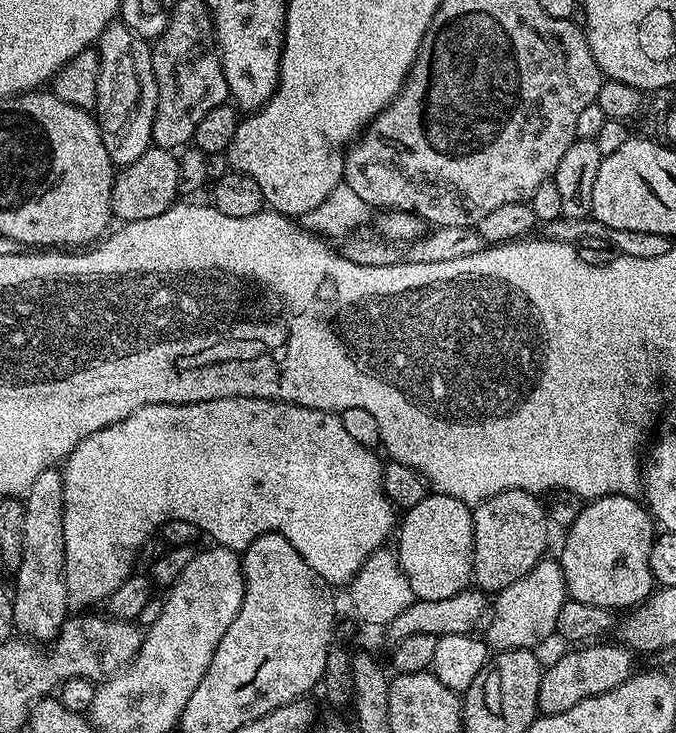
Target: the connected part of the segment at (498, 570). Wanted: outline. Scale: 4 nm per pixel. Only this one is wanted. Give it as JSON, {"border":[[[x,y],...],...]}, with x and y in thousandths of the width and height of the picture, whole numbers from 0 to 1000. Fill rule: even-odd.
{"border":[[[749,668],[719,679],[713,686],[698,693],[701,739],[698,791],[706,804],[722,810],[741,808],[749,799],[766,794],[797,764],[806,763],[811,748],[811,720],[814,711],[806,689],[799,688],[791,675],[772,668]]]}

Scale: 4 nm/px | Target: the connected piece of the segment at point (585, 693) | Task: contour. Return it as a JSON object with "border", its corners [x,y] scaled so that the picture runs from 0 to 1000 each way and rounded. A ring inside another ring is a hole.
{"border":[[[870,876],[862,881],[848,883],[846,889],[828,895],[817,907],[806,910],[799,918],[796,936],[796,967],[803,975],[831,974],[831,969],[845,969],[855,958],[867,958],[867,952],[879,952],[885,947],[896,947],[896,941],[908,941],[908,936],[920,936],[938,920],[935,911],[936,891],[916,876]]]}

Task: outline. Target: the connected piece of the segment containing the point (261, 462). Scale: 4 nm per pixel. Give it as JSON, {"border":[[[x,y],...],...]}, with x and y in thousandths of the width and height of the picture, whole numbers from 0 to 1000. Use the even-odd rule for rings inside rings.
{"border":[[[325,543],[293,551],[223,551],[198,559],[180,576],[169,576],[151,587],[129,595],[93,629],[95,700],[92,701],[92,729],[95,730],[95,793],[101,806],[101,828],[107,832],[130,832],[135,824],[158,820],[160,813],[180,794],[197,784],[195,768],[201,752],[223,731],[235,727],[237,719],[253,709],[281,712],[297,727],[315,731],[321,744],[334,746],[351,756],[361,754],[382,734],[395,726],[410,726],[464,772],[464,778],[488,799],[519,798],[521,790],[536,778],[536,772],[562,748],[575,741],[574,730],[581,730],[589,715],[589,698],[568,673],[568,633],[556,623],[552,613],[524,603],[524,598],[506,581],[496,562],[478,562],[463,557],[448,557],[439,551],[422,551],[411,546],[377,546],[376,543]]]}

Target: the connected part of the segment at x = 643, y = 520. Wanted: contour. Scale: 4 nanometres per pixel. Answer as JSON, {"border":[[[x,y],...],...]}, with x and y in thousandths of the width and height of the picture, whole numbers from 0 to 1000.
{"border":[[[892,677],[868,683],[855,707],[837,720],[840,733],[834,737],[834,749],[825,754],[842,814],[855,821],[867,821],[873,827],[891,827],[907,832],[933,832],[951,819],[957,819],[967,806],[962,778],[962,745],[967,735],[964,720],[967,722],[967,711],[957,692],[945,681],[932,677]]]}

